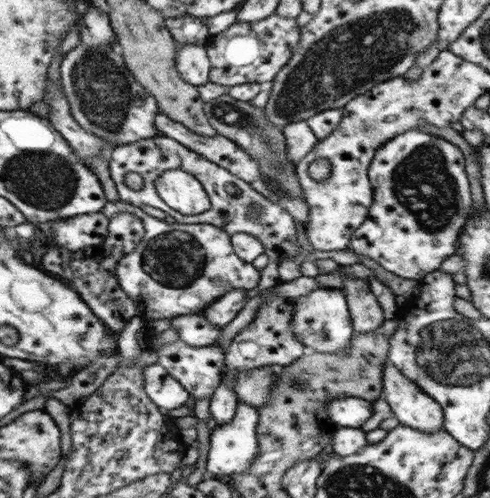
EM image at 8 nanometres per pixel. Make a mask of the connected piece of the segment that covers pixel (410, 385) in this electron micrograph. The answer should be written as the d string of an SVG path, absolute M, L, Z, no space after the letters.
M389 362L382 372L382 397L390 405L393 416L400 424L431 433L443 429L444 413L428 394L424 394L414 381L402 376Z

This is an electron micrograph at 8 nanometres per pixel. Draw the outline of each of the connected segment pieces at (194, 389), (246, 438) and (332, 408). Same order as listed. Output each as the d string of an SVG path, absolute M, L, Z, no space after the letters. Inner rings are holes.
M176 340L173 344L160 344L156 354L158 357L156 364L185 385L185 389L196 401L207 397L211 399L216 387L221 384L226 366L226 350L220 346L194 347Z
M237 404L237 410L234 416L227 422L221 425L213 423L210 431L210 448L207 455L206 470L208 476L218 478L223 481L229 481L234 474L246 472L250 468L250 464L256 462L254 457L257 457L258 443L260 438L257 436L257 426L259 415L257 410L248 406L248 404Z
M336 397L328 401L326 414L338 427L361 428L374 415L372 403L356 397Z

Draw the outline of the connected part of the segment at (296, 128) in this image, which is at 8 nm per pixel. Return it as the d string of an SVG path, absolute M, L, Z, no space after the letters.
M296 120L284 126L283 134L286 136L286 156L294 164L303 159L317 143L316 136L304 120Z

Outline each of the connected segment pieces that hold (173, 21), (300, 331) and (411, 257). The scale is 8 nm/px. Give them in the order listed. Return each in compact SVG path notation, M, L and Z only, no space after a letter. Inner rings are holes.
M186 15L178 18L167 18L166 27L170 28L178 45L205 45L212 36L206 17L194 18Z
M317 288L308 294L296 297L292 332L298 342L318 352L334 352L346 350L354 336L353 324L345 294L341 289Z
M408 130L402 132L402 134L394 136L394 139L388 140L382 144L372 157L367 172L373 188L373 201L368 207L367 219L351 236L351 250L355 252L355 254L363 254L364 256L371 258L376 264L379 264L379 266L385 268L388 272L391 272L391 274L401 276L408 280L417 280L421 282L429 272L434 272L438 269L443 260L446 260L446 258L455 254L458 235L461 235L462 227L466 224L466 221L473 210L472 204L474 204L474 202L472 201L472 194L470 193L470 182L468 181L466 171L464 170L464 163L464 155L462 155L458 146L443 138L432 136L423 130Z

